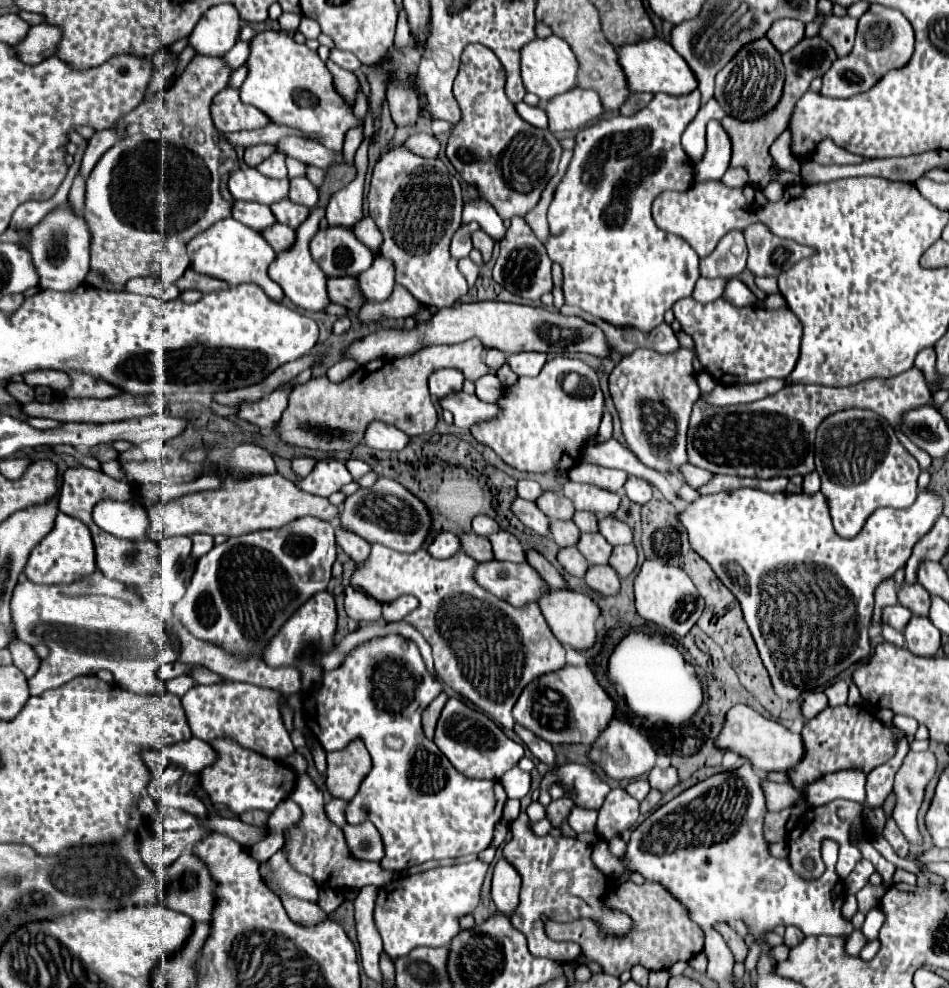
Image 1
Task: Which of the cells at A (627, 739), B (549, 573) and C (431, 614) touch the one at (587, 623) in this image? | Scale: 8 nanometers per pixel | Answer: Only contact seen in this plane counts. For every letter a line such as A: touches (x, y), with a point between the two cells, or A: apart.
A: apart
B: touches (559, 589)
C: touches (549, 627)

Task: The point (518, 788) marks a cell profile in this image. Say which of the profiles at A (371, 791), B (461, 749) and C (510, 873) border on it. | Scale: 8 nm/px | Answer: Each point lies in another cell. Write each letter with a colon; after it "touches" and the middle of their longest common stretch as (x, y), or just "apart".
A: touches (504, 788)
B: touches (507, 771)
C: apart

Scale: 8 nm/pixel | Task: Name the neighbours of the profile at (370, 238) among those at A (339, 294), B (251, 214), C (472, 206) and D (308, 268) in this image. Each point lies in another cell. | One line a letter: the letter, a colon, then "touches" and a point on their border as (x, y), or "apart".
A: apart
B: apart
C: apart
D: apart

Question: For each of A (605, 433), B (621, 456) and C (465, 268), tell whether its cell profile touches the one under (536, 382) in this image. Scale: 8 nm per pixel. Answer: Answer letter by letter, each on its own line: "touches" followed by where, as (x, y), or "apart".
A: touches (600, 422)
B: touches (580, 453)
C: apart

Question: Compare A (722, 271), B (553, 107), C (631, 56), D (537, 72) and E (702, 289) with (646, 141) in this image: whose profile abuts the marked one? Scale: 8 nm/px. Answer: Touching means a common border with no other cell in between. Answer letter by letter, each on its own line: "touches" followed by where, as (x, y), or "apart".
A: touches (699, 267)
B: touches (589, 124)
C: touches (675, 95)
D: apart
E: touches (695, 285)

